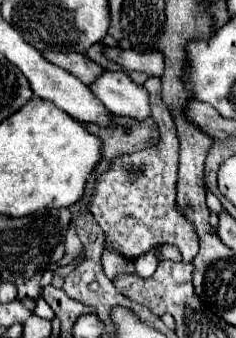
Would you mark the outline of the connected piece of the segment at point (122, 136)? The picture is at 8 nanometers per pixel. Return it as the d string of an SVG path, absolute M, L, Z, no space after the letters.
M112 115L112 121L110 121L108 127L100 127L100 125L96 125L96 123L84 123L84 127L86 127L86 131L90 131L92 135L96 135L96 137L102 141L102 159L100 159L98 165L94 167L94 171L92 171L88 183L86 183L86 191L84 191L80 203L72 209L72 223L70 223L70 229L68 229L68 231L72 231L72 233L76 233L76 221L78 221L82 215L90 213L88 201L90 201L90 197L92 197L92 193L94 193L96 179L98 179L102 173L106 173L106 171L110 169L112 159L116 159L116 157L120 157L120 155L126 155L126 153L142 151L142 149L152 147L154 143L158 143L158 127L156 127L156 123L154 123L152 117L148 117L148 119L144 119L144 121L138 121L138 119L132 119L132 117Z

